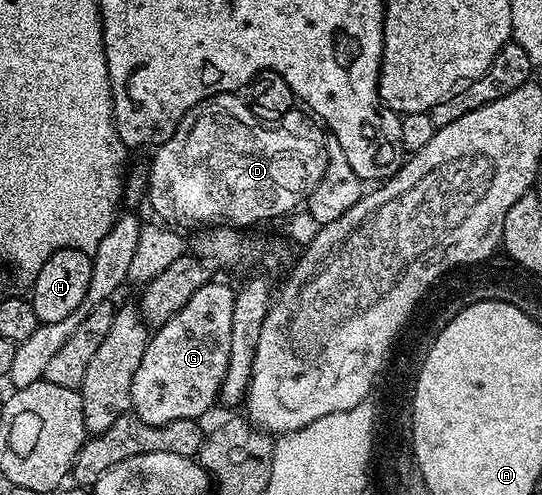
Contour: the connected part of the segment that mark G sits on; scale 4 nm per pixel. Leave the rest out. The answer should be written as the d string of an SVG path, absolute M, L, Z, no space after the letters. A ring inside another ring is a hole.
M211 282L200 286L192 298L188 298L188 306L184 306L166 323L147 339L144 358L140 358L140 366L136 366L136 374L132 378L132 398L130 406L133 415L149 424L167 424L180 418L198 420L218 400L218 391L224 380L224 370L228 368L228 349L232 343L232 306L234 305L233 287Z

